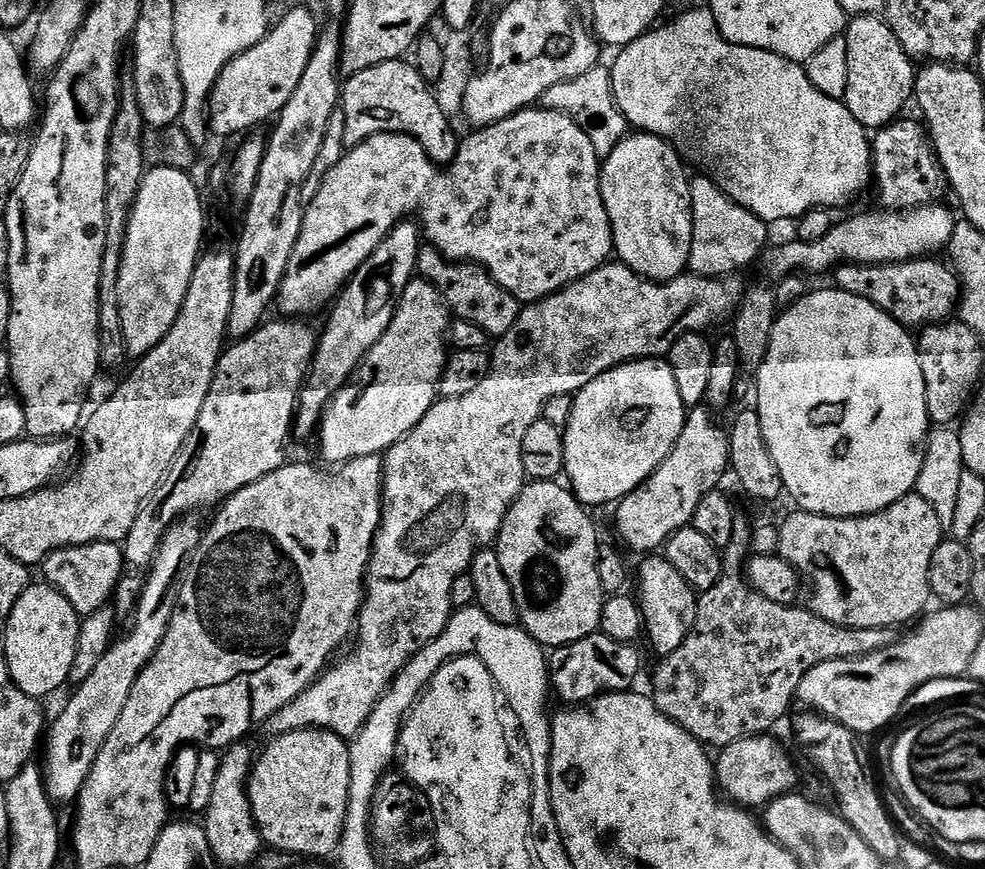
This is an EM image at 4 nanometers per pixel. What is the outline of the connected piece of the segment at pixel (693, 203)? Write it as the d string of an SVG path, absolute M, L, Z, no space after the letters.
M700 174L697 177L692 189L686 192L692 213L692 245L688 268L698 276L728 278L739 273L736 272L739 268L754 263L759 256L761 259L769 243L769 225L750 210L738 206L709 176Z

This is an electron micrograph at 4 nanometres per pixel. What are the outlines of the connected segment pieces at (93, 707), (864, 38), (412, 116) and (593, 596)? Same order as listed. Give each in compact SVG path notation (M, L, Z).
M192 518L177 520L176 525L164 535L152 569L148 572L148 580L137 599L136 610L130 620L132 629L113 643L102 662L94 666L86 682L75 685L76 693L69 698L64 713L53 724L51 721L42 744L42 775L48 797L57 805L71 805L79 797L106 738L110 738L110 730L114 730L114 722L118 722L122 714L122 706L126 706L126 698L130 698L130 690L134 690L134 682L154 658L162 638L166 638L180 593L178 581L189 563L190 554L200 545L201 535L202 528Z
M857 16L846 24L848 41L848 65L850 82L846 86L844 103L850 114L865 130L879 130L888 127L901 115L900 112L914 96L917 69L912 57L902 50L902 42L876 16Z
M403 59L387 60L378 66L370 66L358 74L347 77L342 84L342 116L344 112L344 145L345 149L356 148L363 140L377 136L383 132L401 132L403 136L413 136L422 146L422 150L429 158L441 156L444 162L451 161L458 151L458 139L452 133L444 112L438 101L428 90L429 85L410 63L404 64Z
M551 480L528 482L520 491L520 497L512 503L494 544L502 570L506 570L510 590L514 592L514 602L520 615L519 627L529 632L545 650L564 648L587 636L597 635L600 626L606 597L598 582L596 558L602 544L596 541L596 528L587 514L585 505L563 483Z

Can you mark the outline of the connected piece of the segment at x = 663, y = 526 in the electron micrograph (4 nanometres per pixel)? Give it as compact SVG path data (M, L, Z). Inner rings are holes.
M704 406L691 409L684 417L678 442L658 465L655 474L615 505L616 532L630 551L652 554L663 549L679 528L691 525L698 502L702 502L706 494L717 491L721 487L720 479L729 475L728 434L716 425L711 414Z

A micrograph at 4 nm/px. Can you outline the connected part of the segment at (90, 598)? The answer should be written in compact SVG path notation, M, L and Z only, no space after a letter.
M98 542L52 552L42 565L43 579L58 589L81 617L105 607L113 599L120 577L124 575L124 549L120 544Z

